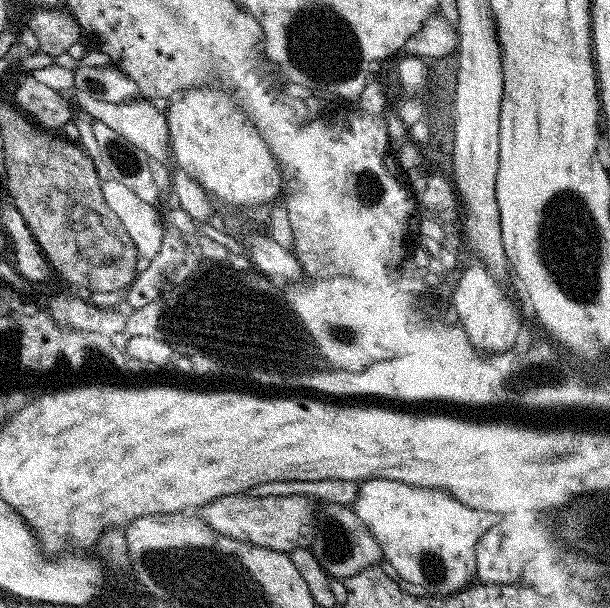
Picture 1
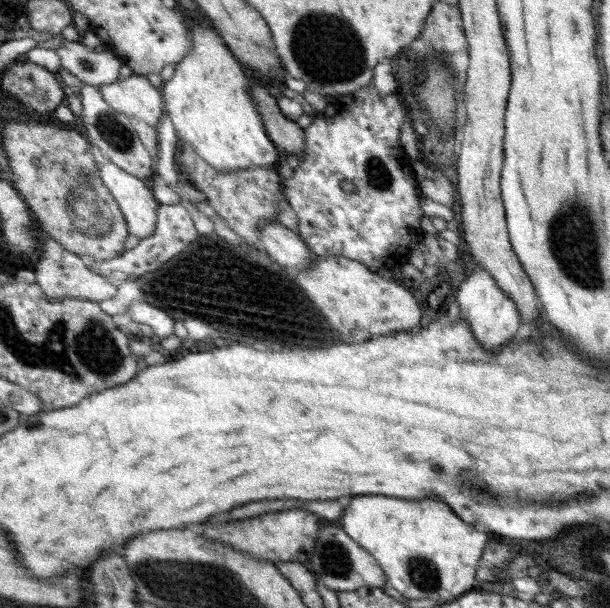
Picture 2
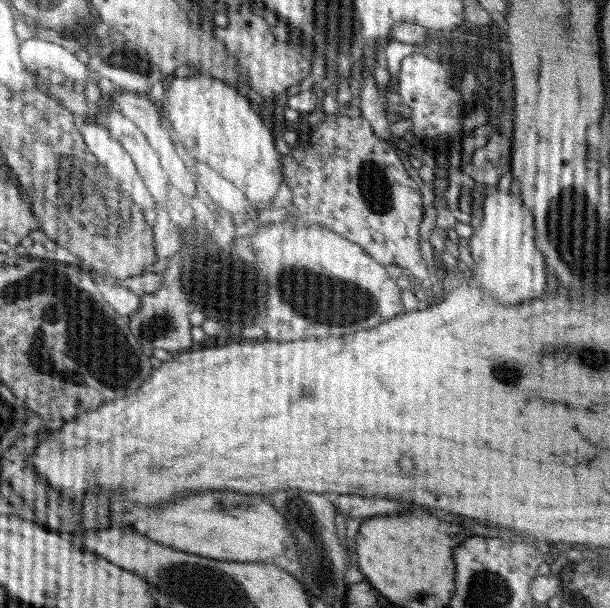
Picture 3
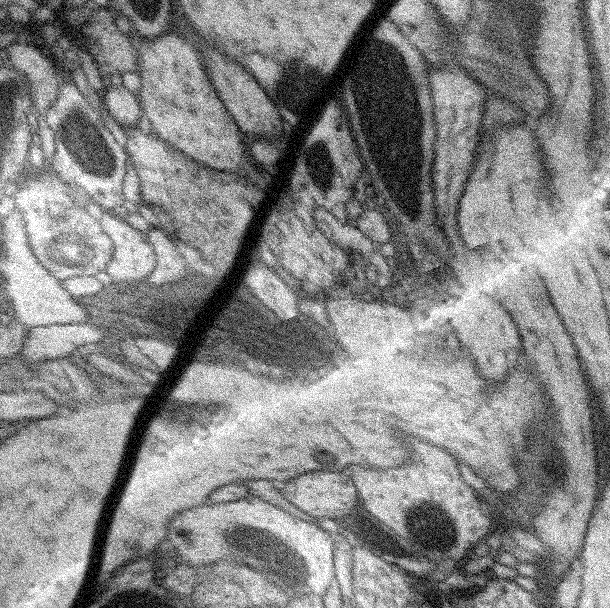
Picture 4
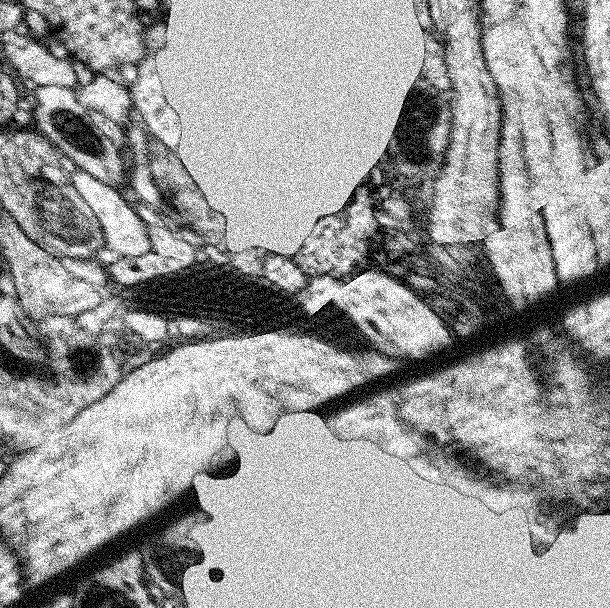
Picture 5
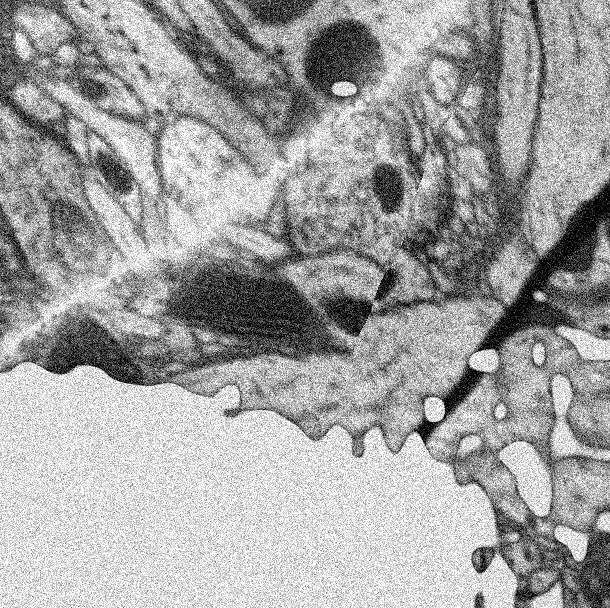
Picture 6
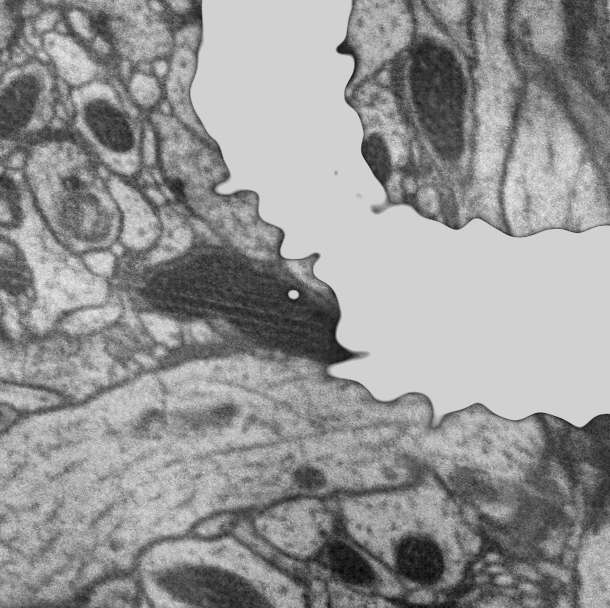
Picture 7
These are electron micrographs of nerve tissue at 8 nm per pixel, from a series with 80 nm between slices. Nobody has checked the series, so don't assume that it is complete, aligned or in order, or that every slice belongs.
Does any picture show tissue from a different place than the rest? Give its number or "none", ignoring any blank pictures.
none

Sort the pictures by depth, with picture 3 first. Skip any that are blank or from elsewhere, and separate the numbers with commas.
3, 6, 1, 2, 5, 7, 4

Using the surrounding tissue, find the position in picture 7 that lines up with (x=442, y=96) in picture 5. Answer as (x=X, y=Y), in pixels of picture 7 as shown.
(x=462, y=63)

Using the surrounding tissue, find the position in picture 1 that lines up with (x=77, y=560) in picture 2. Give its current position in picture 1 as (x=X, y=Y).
(x=84, y=553)

